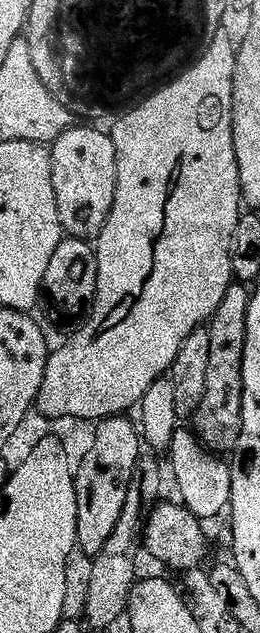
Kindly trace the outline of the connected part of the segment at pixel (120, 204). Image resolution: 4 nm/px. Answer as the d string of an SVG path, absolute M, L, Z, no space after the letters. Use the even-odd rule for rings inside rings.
M219 35L211 43L207 55L199 59L187 72L172 84L173 89L165 89L161 96L154 95L148 103L135 106L130 113L123 113L112 122L111 136L114 141L115 159L118 165L117 190L114 205L107 215L106 225L95 238L97 262L99 263L99 279L97 280L97 298L93 311L84 325L72 334L73 337L62 349L54 348L49 354L47 371L43 375L43 387L37 396L36 412L45 417L54 417L61 421L70 417L73 421L93 421L100 423L107 417L120 417L128 414L129 408L140 406L143 395L147 395L147 387L151 383L162 380L172 370L175 355L179 355L179 347L187 343L187 339L196 329L202 328L213 320L219 303L223 303L223 295L235 284L233 273L233 246L236 229L239 227L243 214L243 198L241 196L241 180L239 179L239 163L235 155L235 139L233 138L233 84L237 70L238 46L226 35Z

